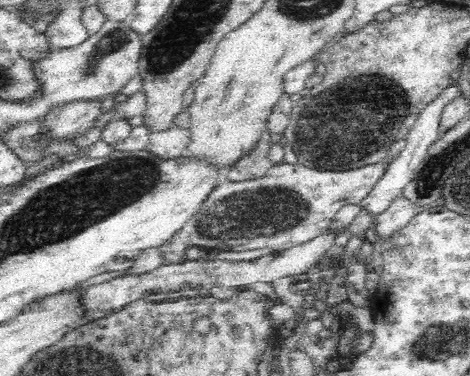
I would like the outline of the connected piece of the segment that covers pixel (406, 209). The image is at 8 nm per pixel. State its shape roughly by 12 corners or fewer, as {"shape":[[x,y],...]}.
{"shape":[[399,192],[375,217],[377,235],[407,225],[421,206]]}

